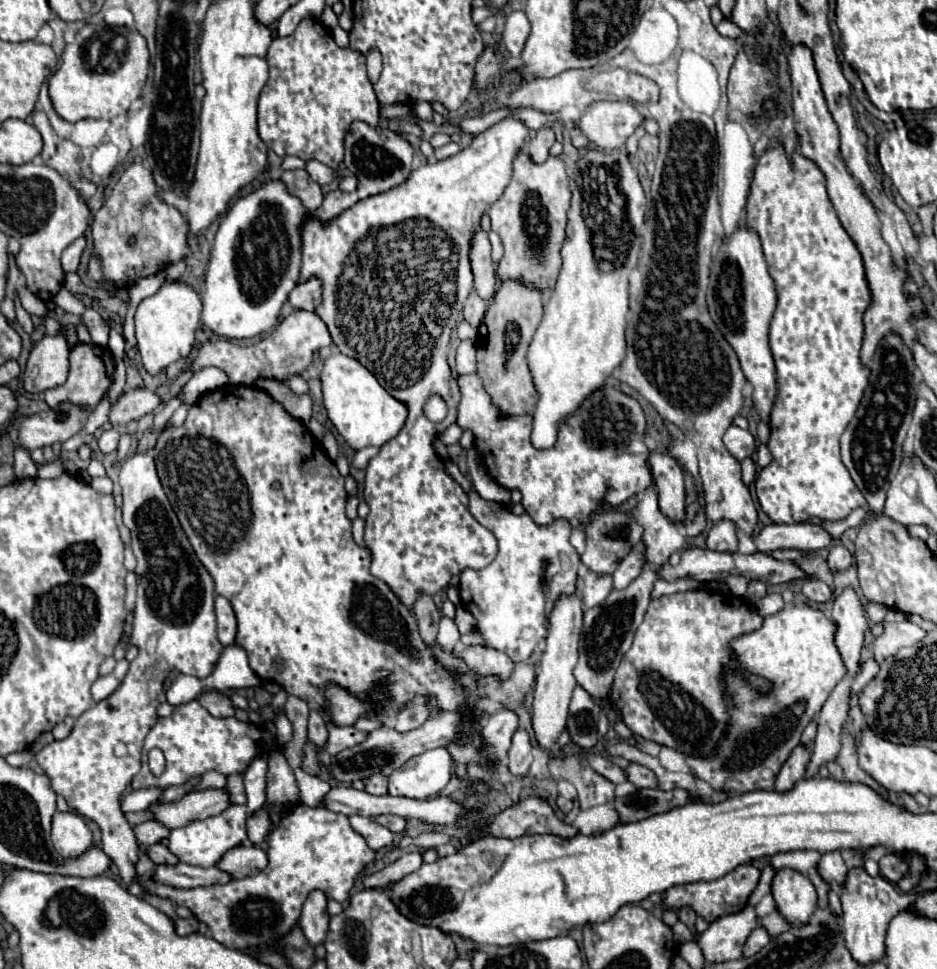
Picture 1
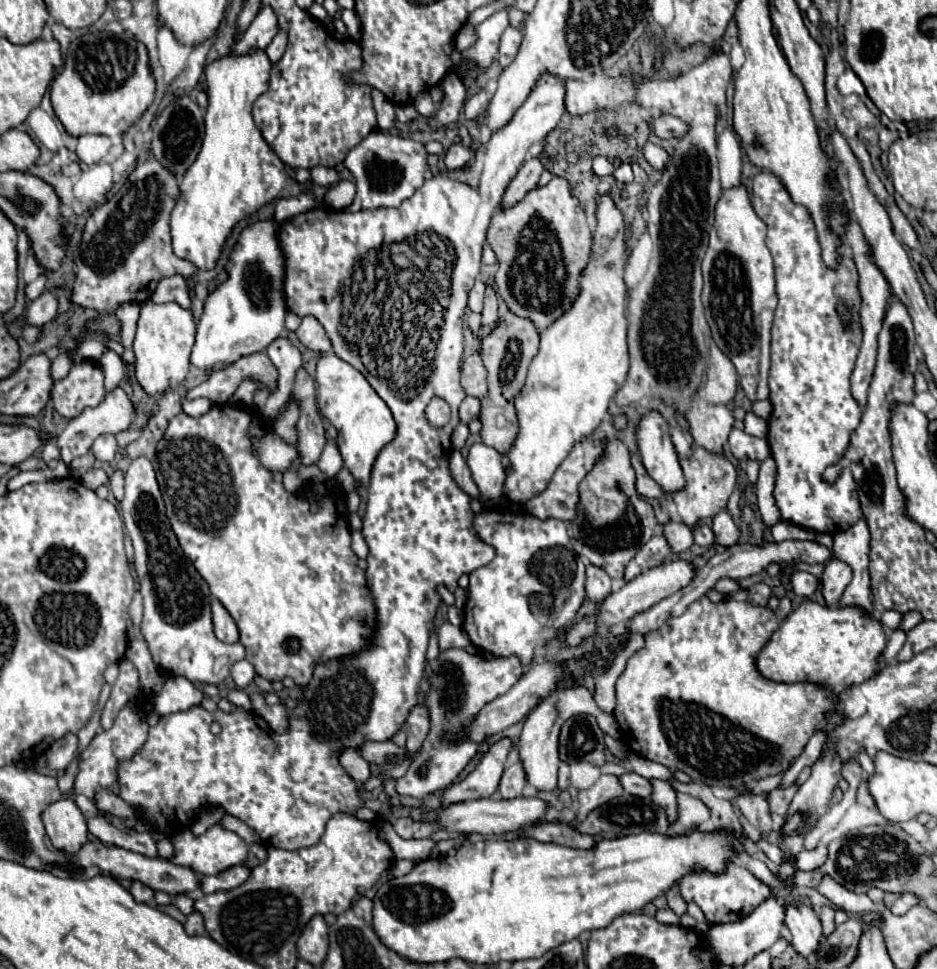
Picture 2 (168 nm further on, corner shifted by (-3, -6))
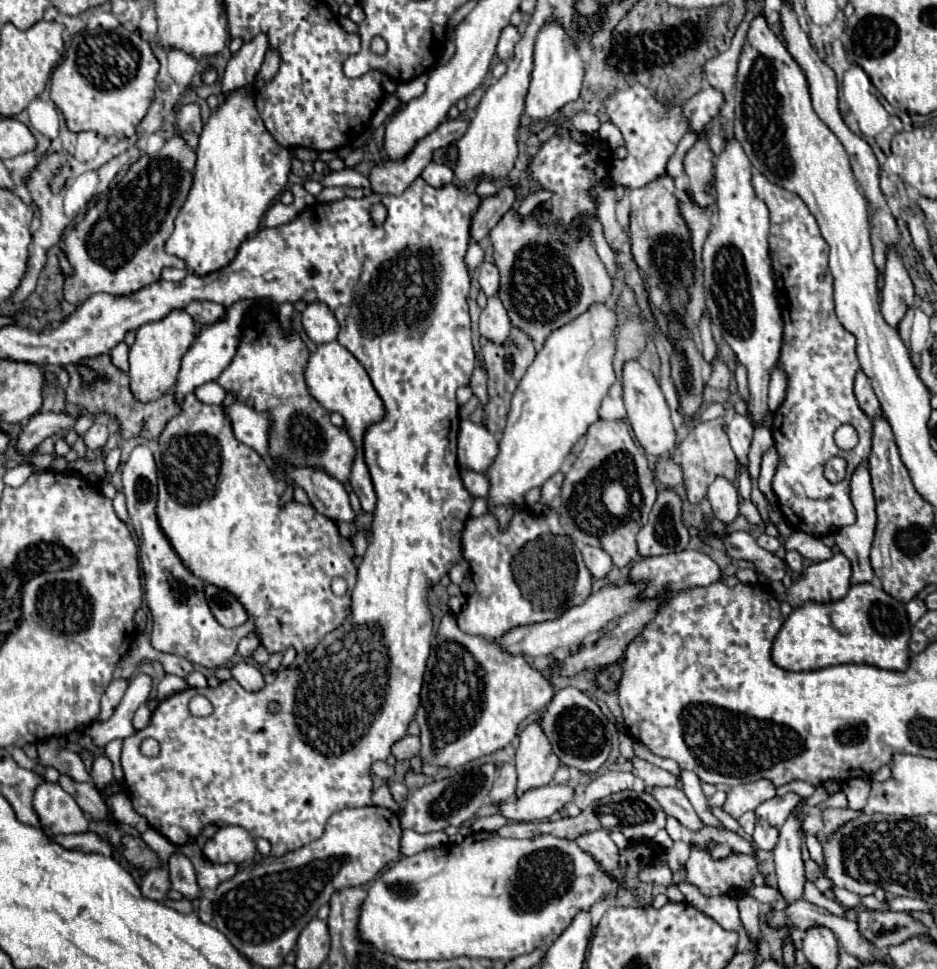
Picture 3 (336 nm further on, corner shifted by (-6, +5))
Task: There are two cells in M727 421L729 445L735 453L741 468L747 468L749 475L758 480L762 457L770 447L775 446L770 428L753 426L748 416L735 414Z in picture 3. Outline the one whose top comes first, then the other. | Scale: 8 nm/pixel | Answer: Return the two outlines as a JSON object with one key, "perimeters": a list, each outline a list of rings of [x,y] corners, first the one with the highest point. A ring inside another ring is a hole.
{"perimeters":[[[[735,414],[734,417],[727,421],[727,437],[729,445],[735,453],[741,468],[749,466],[748,452],[753,440],[755,426],[748,416]]],[[[758,425],[754,430],[752,444],[747,455],[749,461],[747,470],[754,480],[758,480],[764,453],[772,446],[775,446],[775,443],[770,428]]]]}

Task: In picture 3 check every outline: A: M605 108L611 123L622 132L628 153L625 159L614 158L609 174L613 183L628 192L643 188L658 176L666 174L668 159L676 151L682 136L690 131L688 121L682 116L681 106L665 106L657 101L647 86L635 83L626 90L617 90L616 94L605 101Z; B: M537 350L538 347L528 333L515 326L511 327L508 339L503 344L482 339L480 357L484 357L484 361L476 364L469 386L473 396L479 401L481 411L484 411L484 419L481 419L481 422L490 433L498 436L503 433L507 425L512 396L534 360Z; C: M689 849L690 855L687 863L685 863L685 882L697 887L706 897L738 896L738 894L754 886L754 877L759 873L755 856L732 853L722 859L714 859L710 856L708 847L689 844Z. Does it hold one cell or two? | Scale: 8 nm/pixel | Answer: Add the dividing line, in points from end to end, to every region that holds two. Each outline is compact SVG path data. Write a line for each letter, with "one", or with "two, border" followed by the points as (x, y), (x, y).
A: one
B: two, border (481, 364), (487, 373), (487, 400), (481, 407)
C: one

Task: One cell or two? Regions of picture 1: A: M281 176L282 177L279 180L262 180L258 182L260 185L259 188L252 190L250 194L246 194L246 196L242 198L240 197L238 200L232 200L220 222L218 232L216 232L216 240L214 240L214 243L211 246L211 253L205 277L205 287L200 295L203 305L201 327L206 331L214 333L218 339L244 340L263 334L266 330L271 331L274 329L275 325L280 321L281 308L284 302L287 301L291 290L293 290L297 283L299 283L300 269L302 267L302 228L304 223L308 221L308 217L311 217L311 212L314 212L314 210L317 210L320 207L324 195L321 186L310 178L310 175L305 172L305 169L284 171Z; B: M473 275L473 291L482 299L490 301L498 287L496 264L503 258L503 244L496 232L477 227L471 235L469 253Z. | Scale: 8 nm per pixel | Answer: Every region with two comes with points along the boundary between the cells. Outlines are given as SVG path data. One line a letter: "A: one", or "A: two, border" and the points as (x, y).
A: two, border (281, 179), (287, 189), (300, 200), (310, 213)
B: two, border (487, 232), (490, 245), (490, 259), (495, 264)

